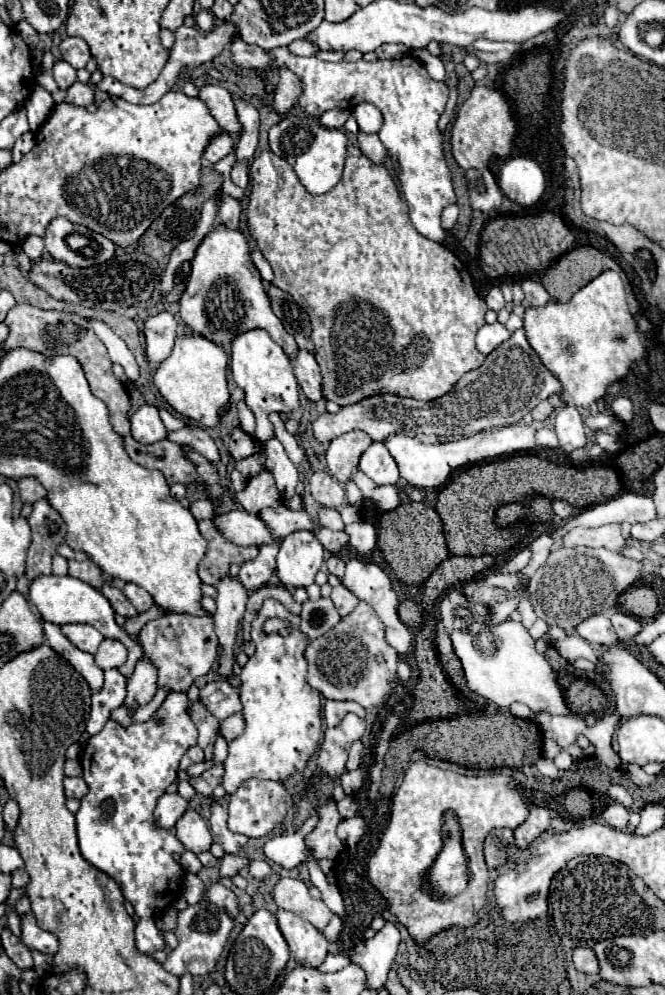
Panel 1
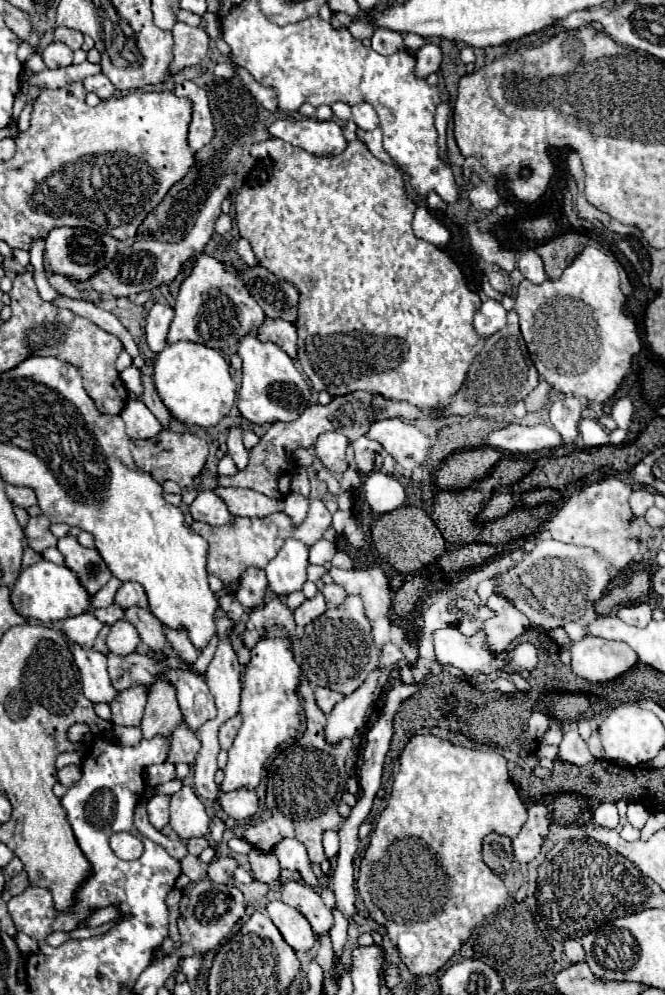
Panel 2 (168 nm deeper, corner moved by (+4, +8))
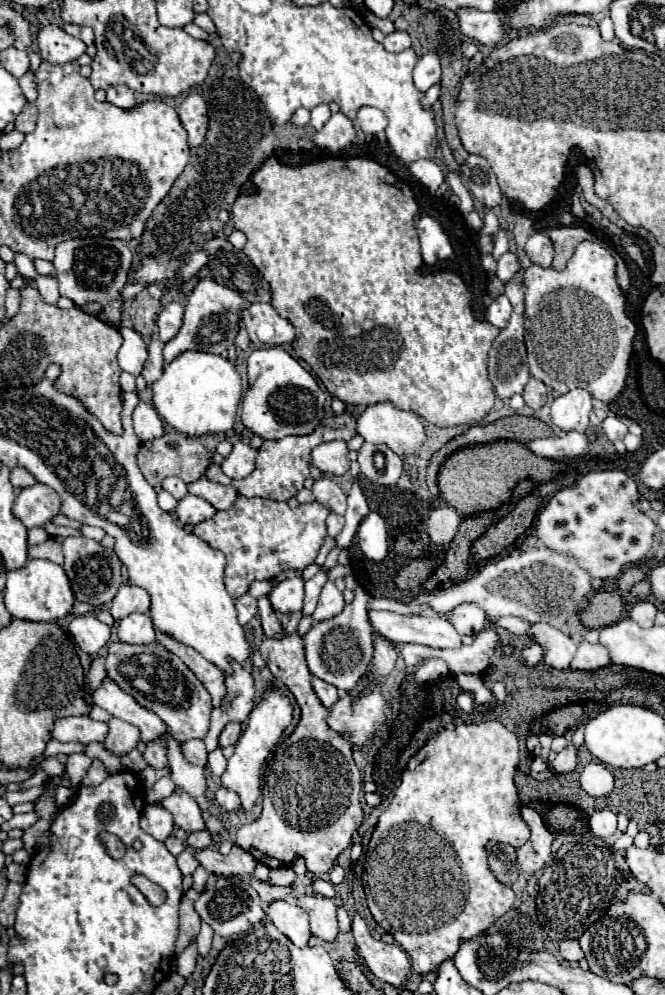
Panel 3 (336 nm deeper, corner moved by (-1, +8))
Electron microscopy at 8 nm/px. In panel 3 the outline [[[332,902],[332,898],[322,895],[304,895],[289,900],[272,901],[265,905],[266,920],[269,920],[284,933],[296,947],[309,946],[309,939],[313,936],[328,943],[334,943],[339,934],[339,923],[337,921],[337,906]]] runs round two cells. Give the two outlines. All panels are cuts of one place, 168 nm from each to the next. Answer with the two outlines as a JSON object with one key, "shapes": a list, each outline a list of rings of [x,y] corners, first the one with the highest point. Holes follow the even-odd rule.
{"shapes":[[[[315,894],[298,896],[295,901],[298,907],[308,913],[312,936],[333,944],[339,934],[339,923],[337,906],[332,898]]],[[[272,901],[265,905],[264,910],[266,920],[272,922],[296,947],[309,946],[309,939],[313,937],[309,916],[304,909],[298,907],[296,901]]]]}

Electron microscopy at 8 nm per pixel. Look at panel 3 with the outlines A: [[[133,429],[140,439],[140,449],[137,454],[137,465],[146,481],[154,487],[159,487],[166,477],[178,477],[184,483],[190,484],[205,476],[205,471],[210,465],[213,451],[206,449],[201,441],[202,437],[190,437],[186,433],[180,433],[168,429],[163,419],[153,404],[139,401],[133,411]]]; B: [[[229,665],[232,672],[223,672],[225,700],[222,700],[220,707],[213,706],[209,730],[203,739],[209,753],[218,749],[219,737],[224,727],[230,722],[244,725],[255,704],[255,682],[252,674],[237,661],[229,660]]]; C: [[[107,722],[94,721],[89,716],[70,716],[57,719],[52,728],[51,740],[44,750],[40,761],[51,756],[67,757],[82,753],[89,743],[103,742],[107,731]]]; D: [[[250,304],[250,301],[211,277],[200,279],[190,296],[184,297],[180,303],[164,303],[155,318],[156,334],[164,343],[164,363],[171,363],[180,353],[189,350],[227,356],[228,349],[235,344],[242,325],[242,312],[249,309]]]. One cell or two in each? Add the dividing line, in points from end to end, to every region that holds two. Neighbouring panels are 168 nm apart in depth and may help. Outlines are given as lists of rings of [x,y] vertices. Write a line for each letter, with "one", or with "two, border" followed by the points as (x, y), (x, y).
A: two, border (166, 429), (159, 437), (141, 442)
B: one
C: two, border (51, 738), (60, 741), (80, 742), (84, 746)
D: two, border (183, 300), (184, 309), (181, 325), (177, 332), (164, 344)

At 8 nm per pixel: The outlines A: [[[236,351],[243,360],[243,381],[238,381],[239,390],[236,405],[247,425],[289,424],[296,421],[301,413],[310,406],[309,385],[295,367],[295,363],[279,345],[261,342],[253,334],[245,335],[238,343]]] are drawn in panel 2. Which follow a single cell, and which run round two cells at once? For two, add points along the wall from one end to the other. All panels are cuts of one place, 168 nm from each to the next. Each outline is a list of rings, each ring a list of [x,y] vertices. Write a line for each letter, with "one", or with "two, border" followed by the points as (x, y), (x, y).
A: one

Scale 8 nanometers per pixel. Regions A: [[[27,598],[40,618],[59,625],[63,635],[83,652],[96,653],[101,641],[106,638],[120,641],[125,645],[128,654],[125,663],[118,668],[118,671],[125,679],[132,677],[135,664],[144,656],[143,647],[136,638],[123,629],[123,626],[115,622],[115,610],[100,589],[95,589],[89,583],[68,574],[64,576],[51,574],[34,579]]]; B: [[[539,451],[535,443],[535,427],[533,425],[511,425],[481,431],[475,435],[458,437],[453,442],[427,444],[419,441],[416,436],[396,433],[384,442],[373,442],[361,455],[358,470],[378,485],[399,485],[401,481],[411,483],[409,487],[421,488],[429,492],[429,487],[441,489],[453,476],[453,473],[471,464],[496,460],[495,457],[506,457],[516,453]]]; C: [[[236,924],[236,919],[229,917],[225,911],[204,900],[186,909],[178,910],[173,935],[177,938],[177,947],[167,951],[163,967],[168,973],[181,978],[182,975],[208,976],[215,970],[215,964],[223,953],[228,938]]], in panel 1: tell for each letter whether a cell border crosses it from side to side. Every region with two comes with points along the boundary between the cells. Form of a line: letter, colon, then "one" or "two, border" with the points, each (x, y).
A: two, border (59, 625), (72, 622), (91, 624), (105, 638)
B: two, border (384, 442), (383, 444), (396, 463), (401, 480)
C: one

